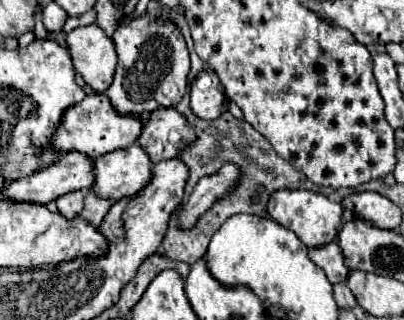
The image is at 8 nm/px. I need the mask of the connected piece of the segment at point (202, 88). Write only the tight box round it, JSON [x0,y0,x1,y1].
[191,69,229,119]

